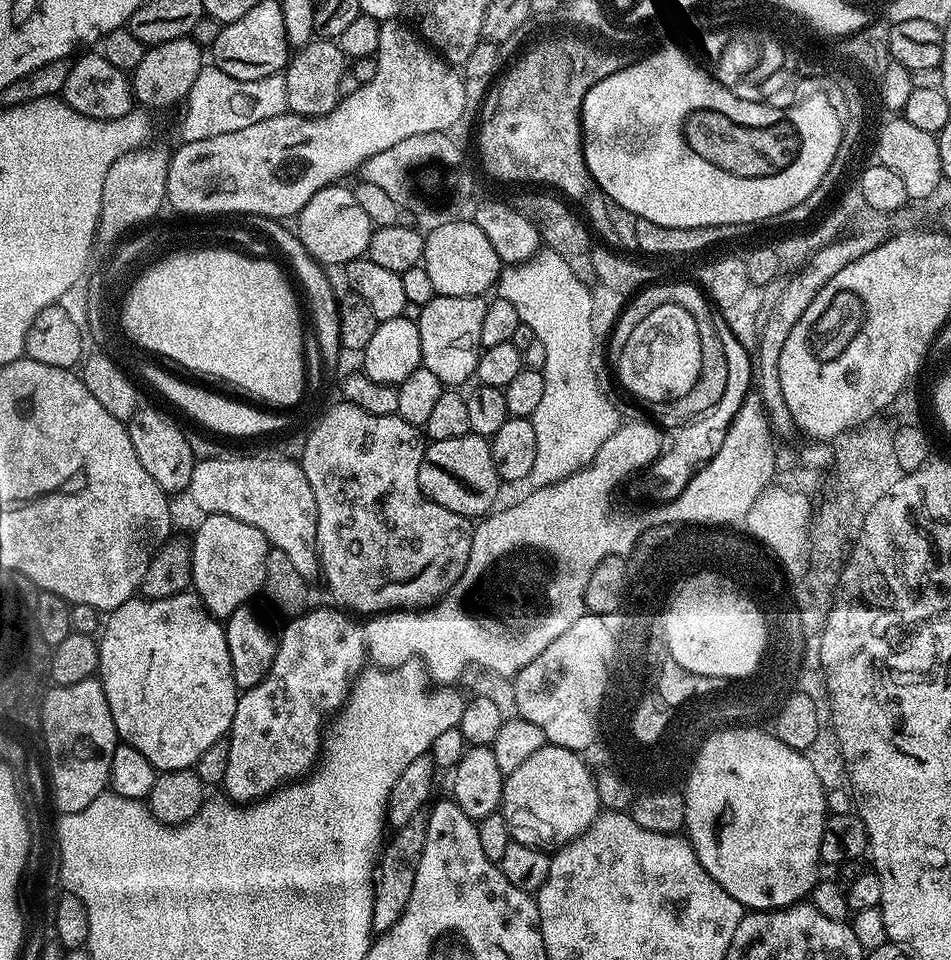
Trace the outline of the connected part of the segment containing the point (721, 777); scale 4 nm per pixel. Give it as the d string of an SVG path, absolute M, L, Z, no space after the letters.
M742 726L734 734L715 737L706 745L704 752L698 758L696 773L690 777L689 783L692 812L685 823L685 829L687 834L696 836L696 845L692 849L698 854L698 862L702 862L702 866L710 874L710 878L714 878L714 882L718 882L718 886L722 886L722 890L726 890L726 894L730 894L748 910L789 908L792 904L801 903L811 893L818 879L816 871L822 868L820 858L822 830L824 821L830 812L825 800L825 788L818 778L818 774L814 772L814 767L807 761L805 753L799 748L786 746L786 742L782 742L771 731L766 731L763 727L752 729Z

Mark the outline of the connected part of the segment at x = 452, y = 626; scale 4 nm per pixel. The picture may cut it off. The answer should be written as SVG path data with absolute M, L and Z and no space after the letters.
M621 423L620 429L614 434L610 434L610 438L606 438L606 442L602 442L598 454L592 459L592 463L587 468L583 468L581 472L575 472L572 476L567 476L562 482L554 482L545 488L533 487L532 493L526 499L526 502L521 502L518 506L511 507L510 510L503 510L501 513L493 511L491 514L485 515L475 525L474 539L470 546L470 558L468 559L466 570L458 578L455 586L443 593L439 602L423 610L393 610L373 615L371 618L365 619L368 621L363 621L362 627L367 659L371 663L373 660L376 663L373 665L377 669L396 670L401 667L399 664L404 664L407 660L414 659L415 656L421 656L424 659L425 666L432 671L433 678L440 680L436 682L452 682L448 680L456 680L462 676L464 671L461 665L464 663L466 656L480 656L480 661L488 665L489 672L501 672L509 678L515 677L516 673L521 672L531 660L538 658L538 654L542 654L542 650L546 650L546 646L550 646L550 642L554 642L554 638L558 638L558 634L563 634L569 628L571 618L574 618L575 611L580 608L580 593L583 592L592 564L599 560L600 556L605 552L628 548L629 544L641 535L640 524L637 521L632 521L628 516L620 517L612 509L612 494L615 492L616 487L623 482L624 476L630 475L635 468L638 468L637 470L648 468L656 457L660 455L661 451L662 432L659 432L654 425Z

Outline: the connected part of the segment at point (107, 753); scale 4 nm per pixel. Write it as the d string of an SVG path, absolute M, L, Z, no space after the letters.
M93 678L77 684L49 687L45 694L42 723L45 744L49 748L46 772L50 777L50 797L52 796L53 802L56 803L57 813L86 810L86 806L90 806L90 802L94 802L94 798L103 796L108 788L110 758L114 758L114 750L118 743L114 718L110 714L110 706L106 702L103 684L99 679Z

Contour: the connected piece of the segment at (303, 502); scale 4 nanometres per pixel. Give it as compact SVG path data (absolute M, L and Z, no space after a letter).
M228 456L225 460L213 458L199 461L190 478L188 492L192 500L201 508L201 513L220 512L223 516L233 516L258 530L267 538L269 545L286 554L290 562L298 569L298 574L309 578L321 571L320 558L316 542L316 503L314 490L310 490L310 482L306 482L306 474L295 460L267 460L264 456Z

